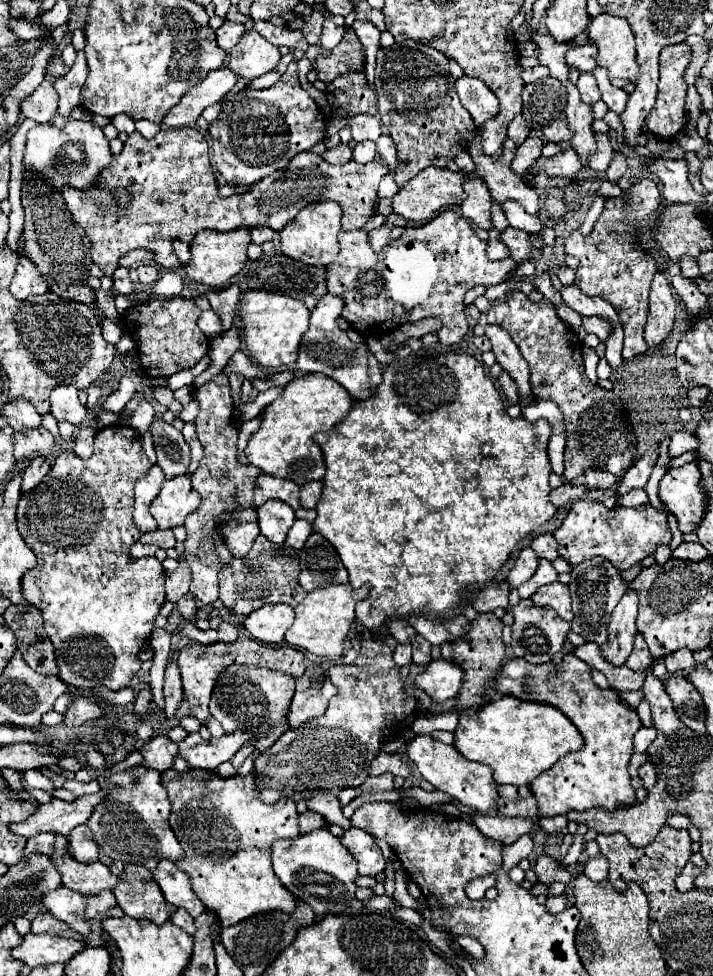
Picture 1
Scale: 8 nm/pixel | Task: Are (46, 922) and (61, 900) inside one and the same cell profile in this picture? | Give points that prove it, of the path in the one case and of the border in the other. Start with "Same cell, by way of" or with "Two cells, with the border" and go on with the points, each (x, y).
Two cells, with the border (47, 911), (50, 911), (50, 914), (53, 914), (63, 923), (69, 924), (69, 927), (76, 930), (83, 938)

